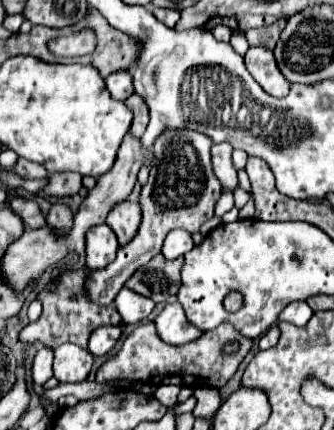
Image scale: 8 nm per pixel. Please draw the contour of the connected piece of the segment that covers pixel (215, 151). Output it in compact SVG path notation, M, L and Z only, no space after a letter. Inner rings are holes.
M226 143L212 145L212 165L214 165L214 173L218 175L224 189L238 187L236 169L232 165L232 145L226 145Z

